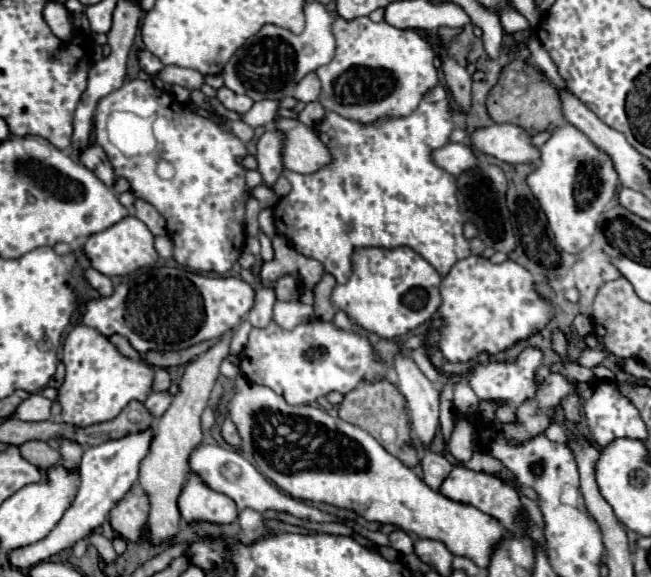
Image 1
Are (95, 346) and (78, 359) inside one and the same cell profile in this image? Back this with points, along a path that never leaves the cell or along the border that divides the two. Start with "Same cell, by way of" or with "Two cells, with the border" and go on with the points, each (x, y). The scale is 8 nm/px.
Same cell, by way of (84, 351)

